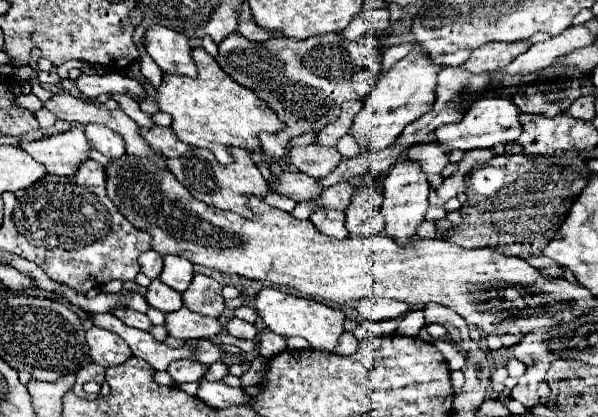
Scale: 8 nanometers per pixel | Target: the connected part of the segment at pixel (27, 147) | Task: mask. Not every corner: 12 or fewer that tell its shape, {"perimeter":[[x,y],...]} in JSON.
{"perimeter":[[81,128],[19,146],[55,176],[87,160]]}

